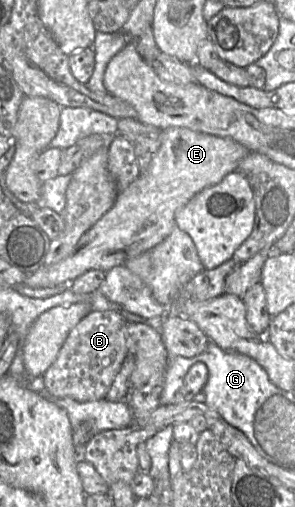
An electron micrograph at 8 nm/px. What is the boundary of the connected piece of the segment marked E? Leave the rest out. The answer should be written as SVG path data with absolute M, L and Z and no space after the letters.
M183 127L161 130L161 144L148 169L118 194L113 206L81 236L68 257L54 265L43 264L35 272L27 274L23 283L33 288L62 286L89 270L102 270L106 273L151 250L171 233L175 226L176 212L197 193L218 184L229 173L236 171L240 161L248 153L247 148L230 138L212 136Z

